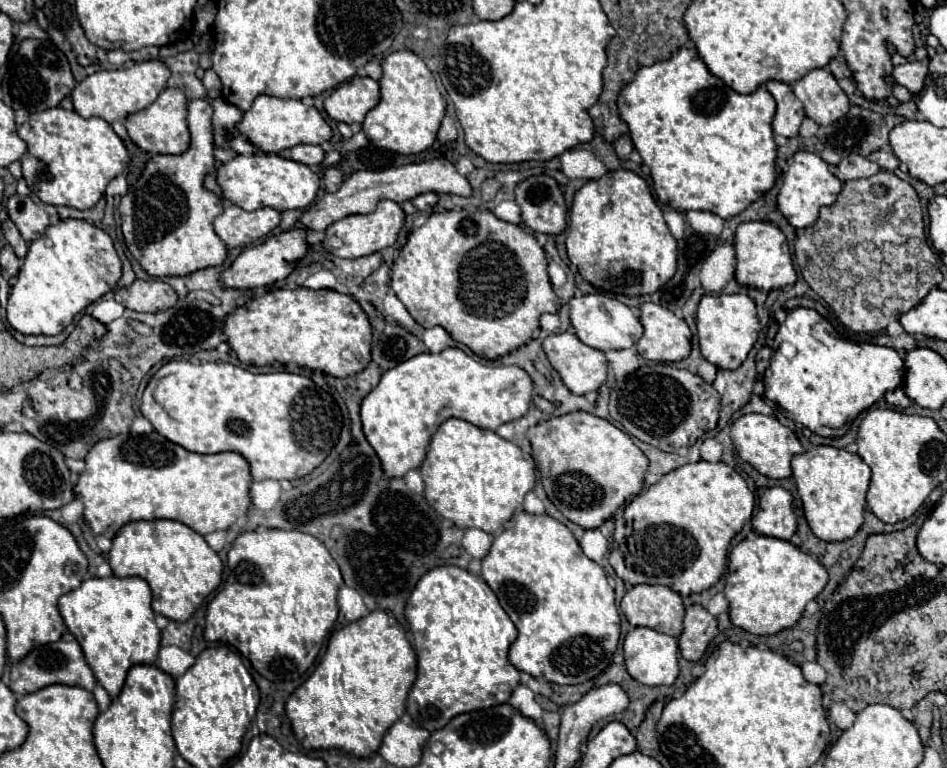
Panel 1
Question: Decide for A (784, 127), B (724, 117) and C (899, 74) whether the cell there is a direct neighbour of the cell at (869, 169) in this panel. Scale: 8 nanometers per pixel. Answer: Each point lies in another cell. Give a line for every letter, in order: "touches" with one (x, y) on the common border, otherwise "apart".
A: apart
B: apart
C: apart

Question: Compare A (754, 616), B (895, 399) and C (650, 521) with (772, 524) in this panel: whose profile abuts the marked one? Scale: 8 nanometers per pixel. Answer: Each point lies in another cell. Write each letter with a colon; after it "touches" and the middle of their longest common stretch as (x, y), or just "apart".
A: touches (771, 537)
B: apart
C: touches (754, 509)

